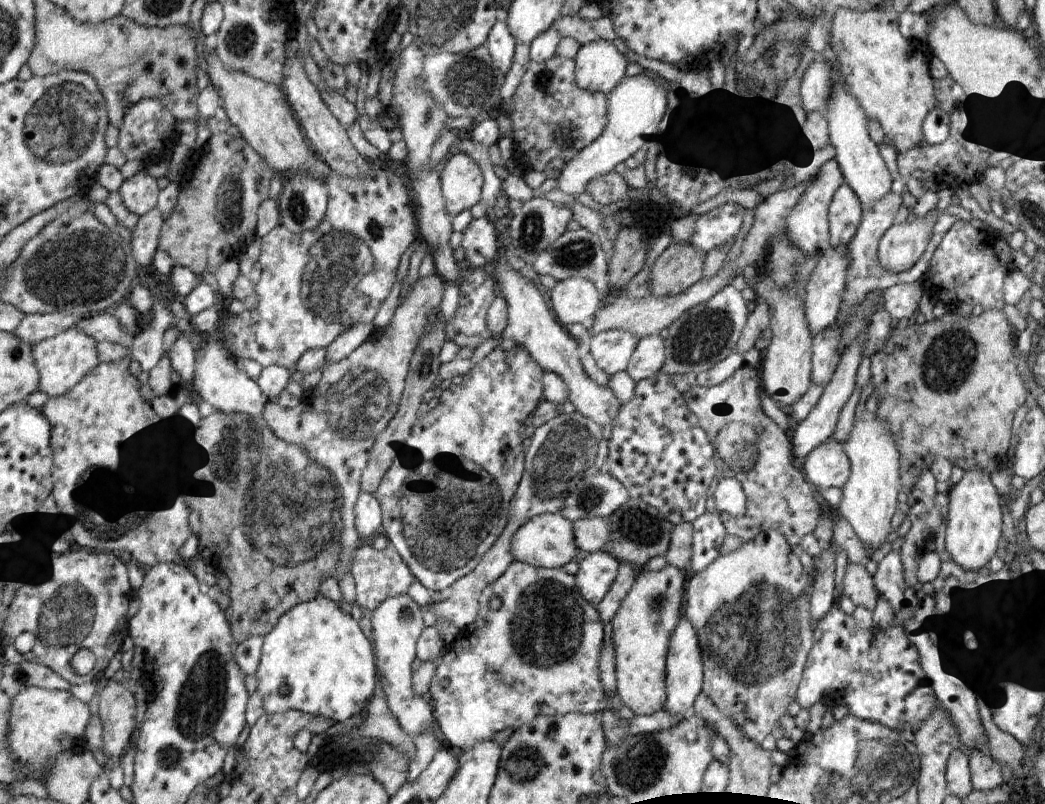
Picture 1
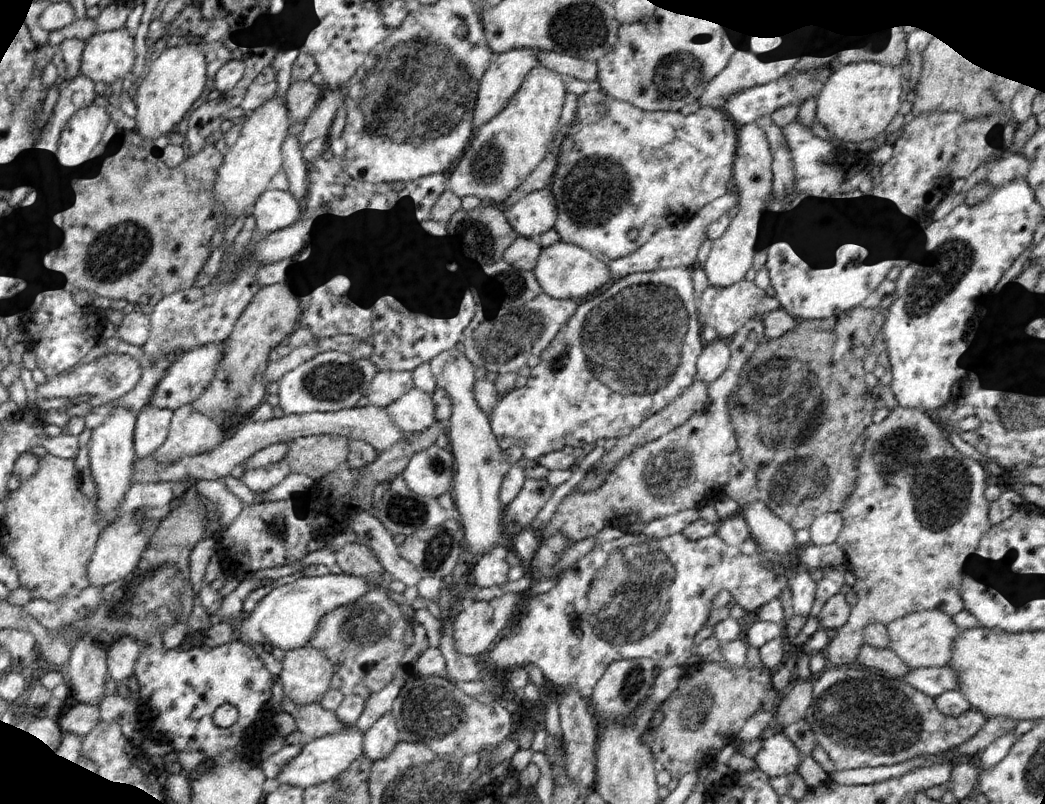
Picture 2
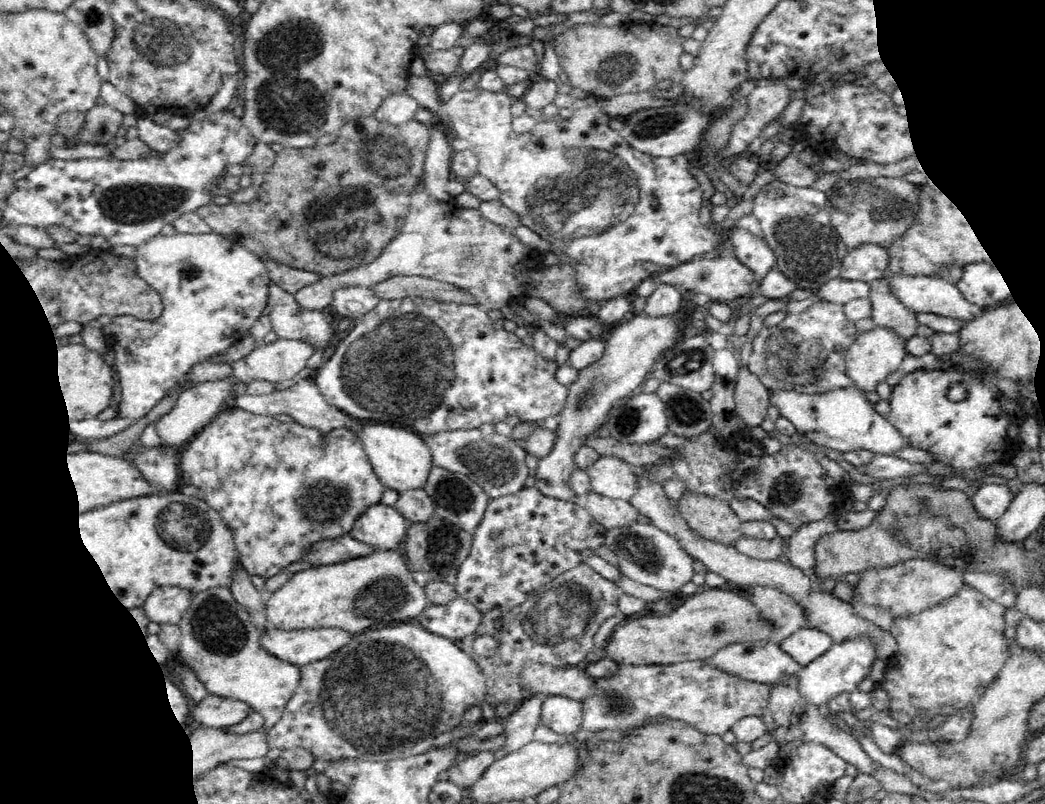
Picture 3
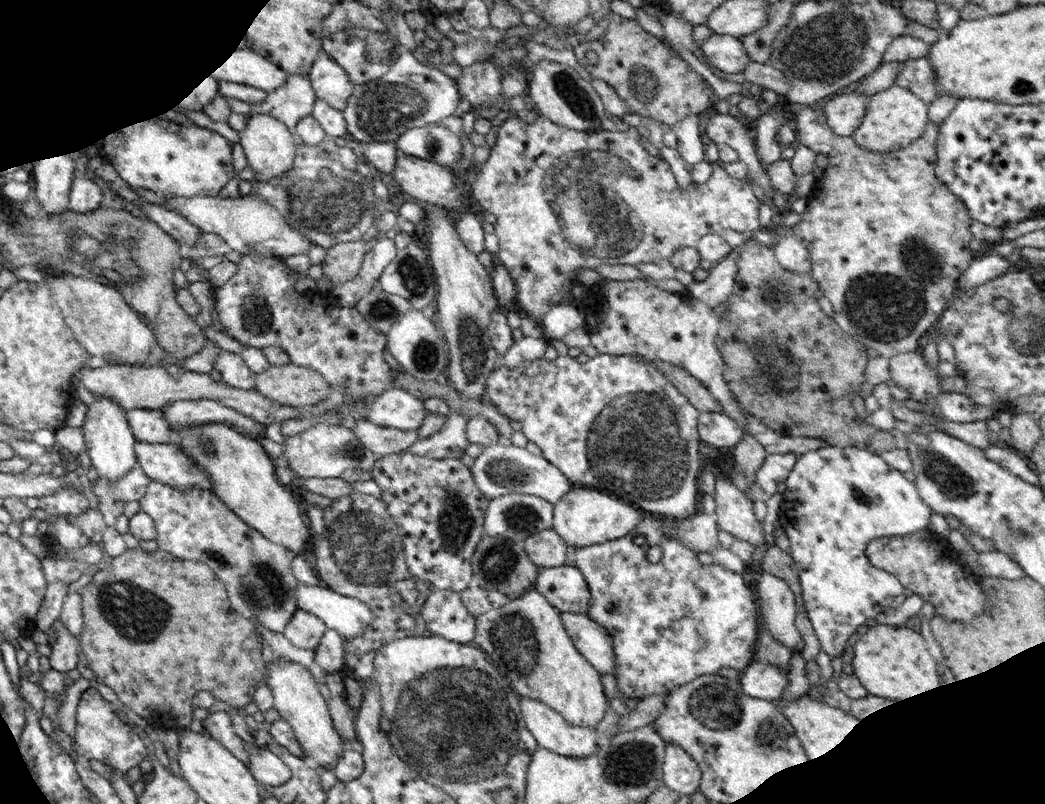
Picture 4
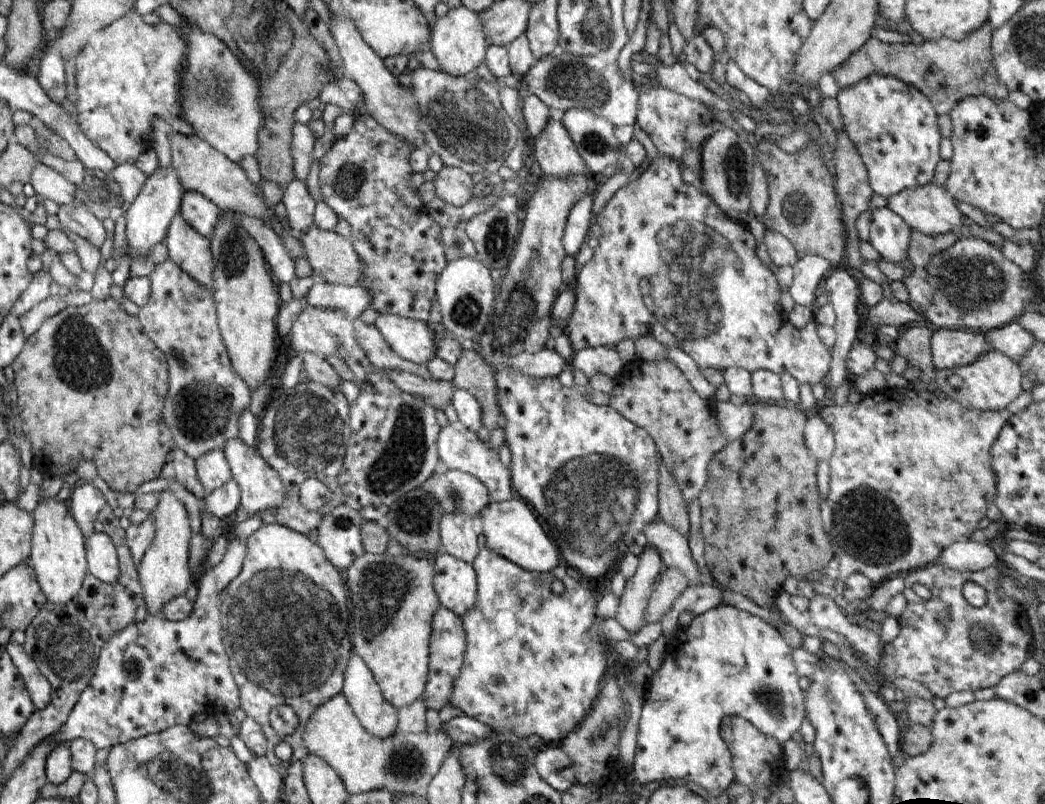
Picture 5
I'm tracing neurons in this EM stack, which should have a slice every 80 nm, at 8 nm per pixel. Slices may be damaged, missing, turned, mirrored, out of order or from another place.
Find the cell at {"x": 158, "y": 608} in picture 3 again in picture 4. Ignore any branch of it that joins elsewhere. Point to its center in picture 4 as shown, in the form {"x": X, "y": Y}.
{"x": 679, "y": 775}

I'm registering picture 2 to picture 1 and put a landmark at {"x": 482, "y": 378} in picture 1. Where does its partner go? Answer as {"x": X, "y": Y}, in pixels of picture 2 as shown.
{"x": 548, "y": 441}

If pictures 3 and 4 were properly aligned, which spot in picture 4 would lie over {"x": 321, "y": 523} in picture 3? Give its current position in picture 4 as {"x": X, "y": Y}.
{"x": 610, "y": 620}

